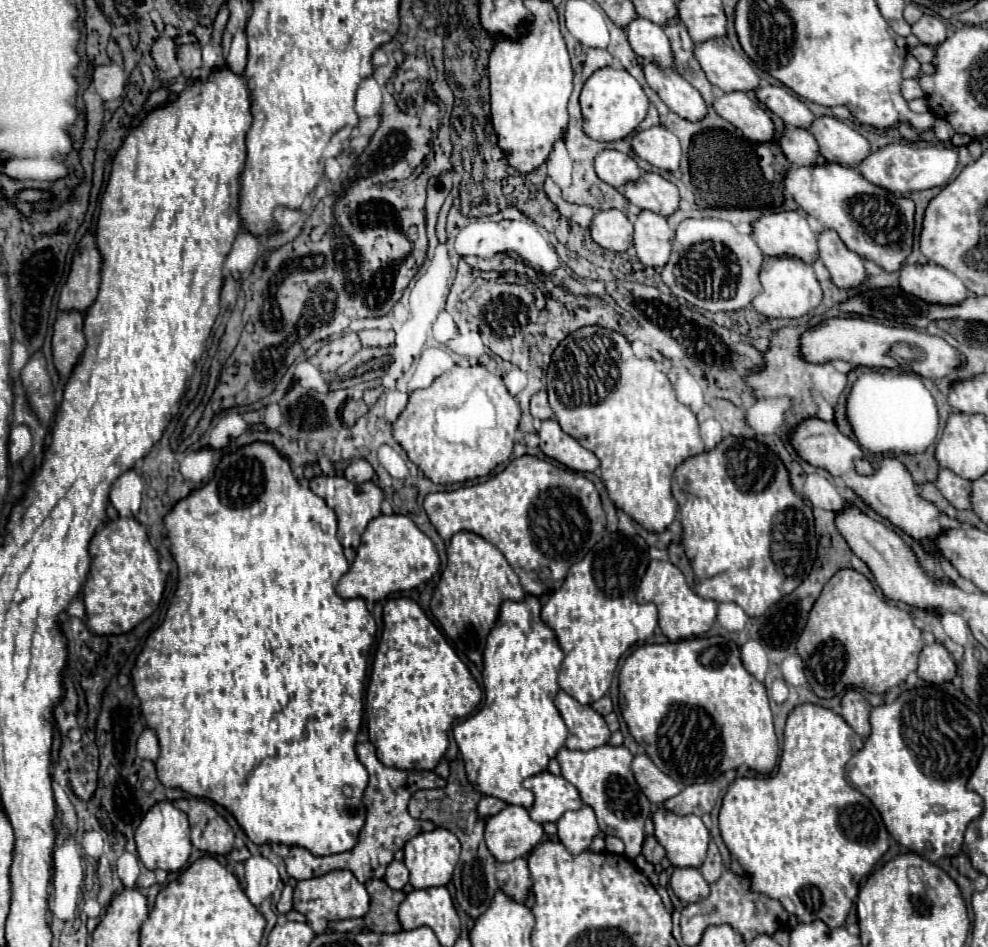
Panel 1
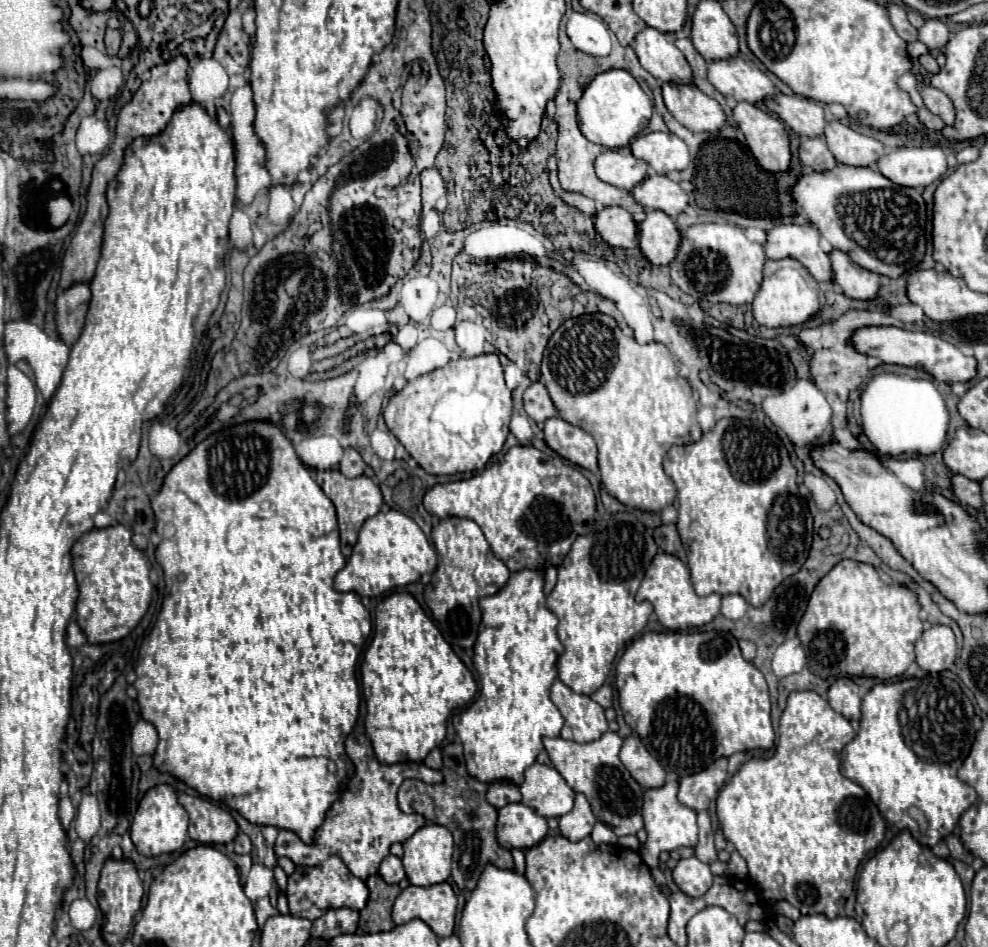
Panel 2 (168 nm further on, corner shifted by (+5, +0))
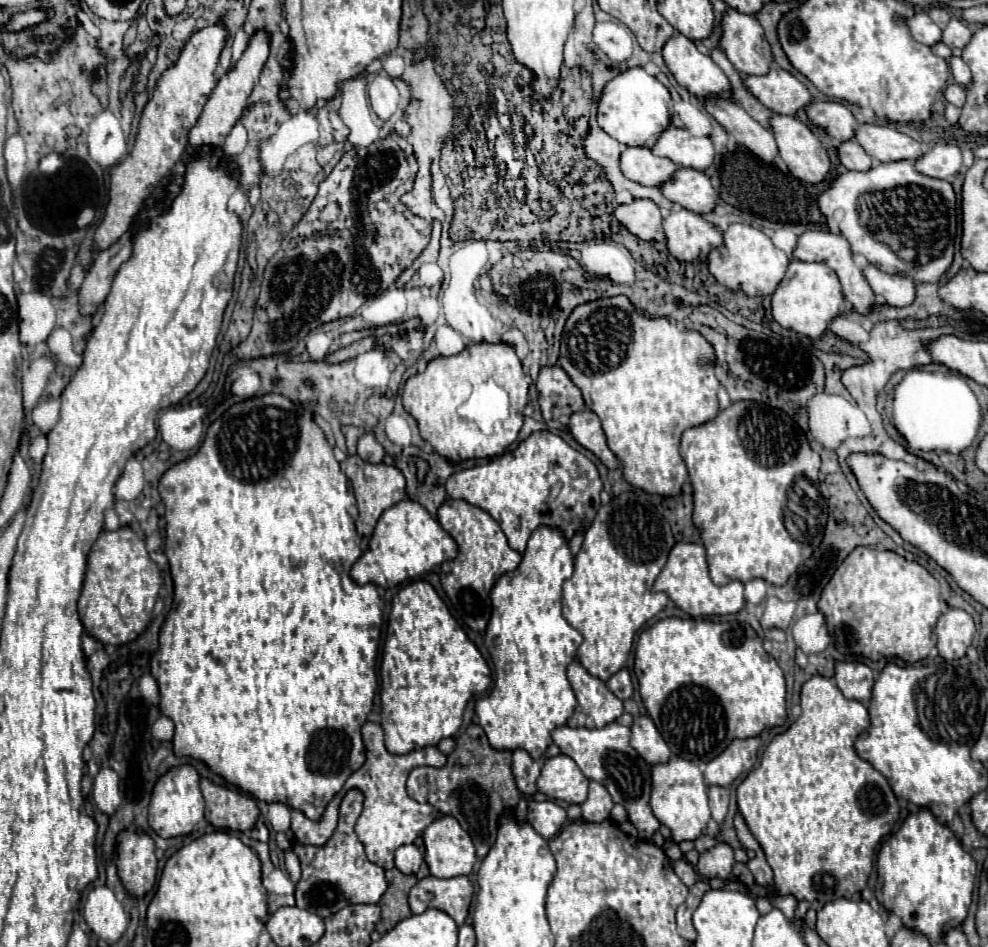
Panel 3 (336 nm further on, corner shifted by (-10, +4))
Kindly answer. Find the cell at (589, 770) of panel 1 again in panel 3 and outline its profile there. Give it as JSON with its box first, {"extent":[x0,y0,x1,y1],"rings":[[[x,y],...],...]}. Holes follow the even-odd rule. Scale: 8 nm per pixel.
{"extent":[551,722,659,838],"rings":[[[617,722],[601,728],[601,730],[587,730],[587,728],[569,728],[561,726],[551,732],[553,742],[561,748],[561,752],[575,760],[581,772],[607,788],[615,804],[621,804],[627,810],[629,822],[639,830],[641,838],[649,838],[657,828],[659,820],[653,816],[649,806],[651,796],[651,766],[631,748],[629,738],[631,730]]]}

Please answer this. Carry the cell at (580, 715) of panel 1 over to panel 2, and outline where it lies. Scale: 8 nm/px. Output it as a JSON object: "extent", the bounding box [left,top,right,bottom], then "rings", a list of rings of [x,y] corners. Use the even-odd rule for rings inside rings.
{"extent":[550,678,608,742],"rings":[[[558,678],[554,680],[550,698],[558,706],[560,714],[564,716],[564,726],[560,732],[564,740],[592,742],[608,730],[604,708],[596,704],[590,696],[576,694],[562,680]]]}

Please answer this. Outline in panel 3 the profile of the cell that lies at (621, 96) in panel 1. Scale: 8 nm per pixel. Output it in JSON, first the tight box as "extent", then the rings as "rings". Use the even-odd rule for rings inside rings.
{"extent":[597,68,673,148],"rings":[[[629,68],[607,82],[607,86],[603,88],[597,122],[609,136],[625,146],[651,148],[657,142],[659,134],[671,124],[671,114],[673,102],[669,90],[655,76],[649,76],[643,68]]]}

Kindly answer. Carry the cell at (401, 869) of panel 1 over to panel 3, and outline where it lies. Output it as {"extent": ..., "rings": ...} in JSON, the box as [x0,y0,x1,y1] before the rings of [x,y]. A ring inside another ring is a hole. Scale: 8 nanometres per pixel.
{"extent":[395,844,423,874],"rings":[[[407,844],[407,846],[397,848],[397,852],[395,852],[395,868],[399,872],[403,872],[403,874],[417,874],[421,864],[423,864],[423,856],[417,850],[417,846]]]}

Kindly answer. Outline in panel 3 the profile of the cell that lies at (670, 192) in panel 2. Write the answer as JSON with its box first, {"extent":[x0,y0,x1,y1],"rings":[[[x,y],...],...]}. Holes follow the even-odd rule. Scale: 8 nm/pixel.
{"extent":[661,168,717,214],"rings":[[[677,168],[675,174],[661,186],[661,192],[667,200],[695,214],[711,212],[717,202],[717,194],[709,178],[703,172],[691,168]]]}

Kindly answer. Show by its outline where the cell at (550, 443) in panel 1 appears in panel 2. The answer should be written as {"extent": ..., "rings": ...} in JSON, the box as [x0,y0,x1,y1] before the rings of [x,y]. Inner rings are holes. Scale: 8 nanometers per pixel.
{"extent":[544,416,598,474],"rings":[[[558,416],[548,418],[544,424],[544,440],[562,458],[566,458],[594,474],[598,472],[596,442],[582,428],[570,424]]]}

